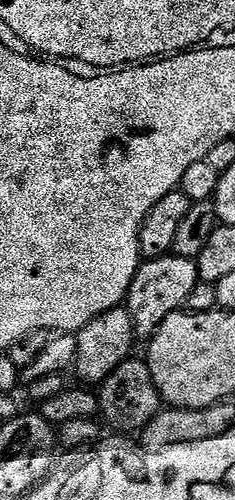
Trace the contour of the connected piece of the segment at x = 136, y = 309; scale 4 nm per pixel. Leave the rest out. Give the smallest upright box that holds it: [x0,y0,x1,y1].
[124,256,199,338]

